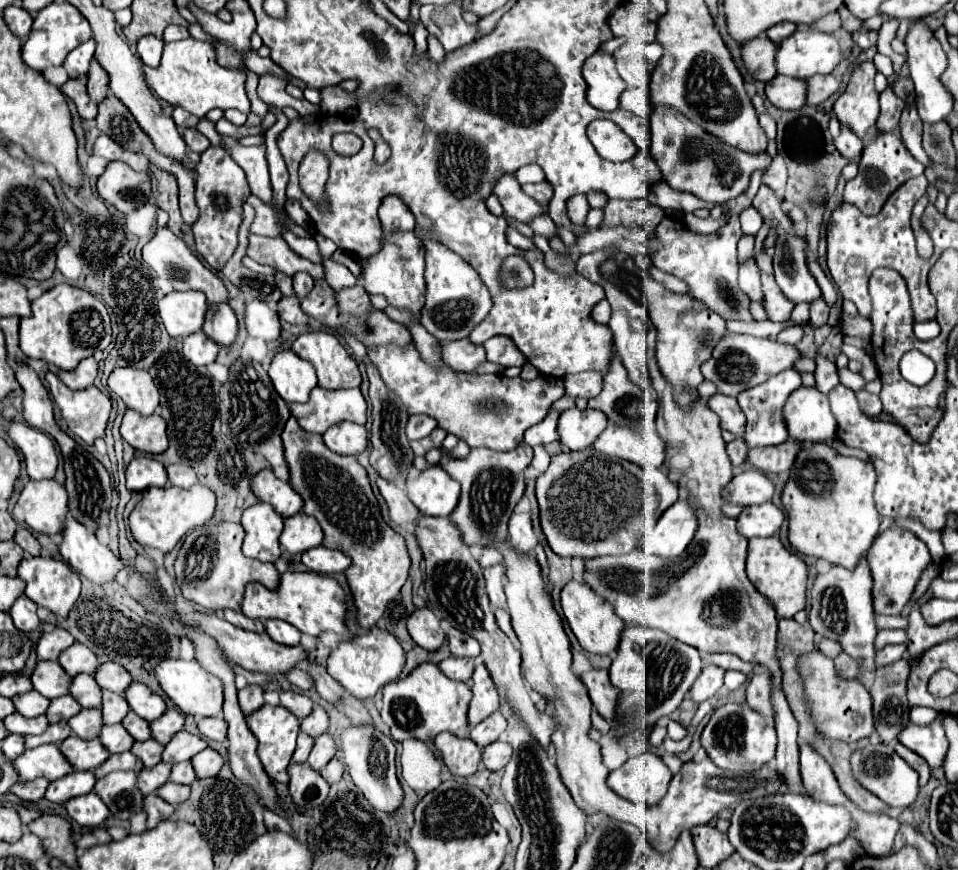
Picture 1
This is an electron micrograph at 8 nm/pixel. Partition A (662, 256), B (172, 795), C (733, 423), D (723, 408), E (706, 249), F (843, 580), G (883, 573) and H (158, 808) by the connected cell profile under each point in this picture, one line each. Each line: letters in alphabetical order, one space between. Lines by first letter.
A E
B
C D
F
G
H

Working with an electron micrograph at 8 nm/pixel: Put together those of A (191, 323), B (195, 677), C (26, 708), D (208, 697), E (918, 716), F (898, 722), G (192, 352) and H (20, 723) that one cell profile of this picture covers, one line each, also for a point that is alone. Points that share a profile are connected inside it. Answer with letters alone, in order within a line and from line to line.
A
B D
C
E
F
G
H

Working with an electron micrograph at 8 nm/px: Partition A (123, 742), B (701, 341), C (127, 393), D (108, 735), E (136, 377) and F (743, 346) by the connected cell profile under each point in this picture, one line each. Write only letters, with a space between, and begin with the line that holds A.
A D
B
C E
F

